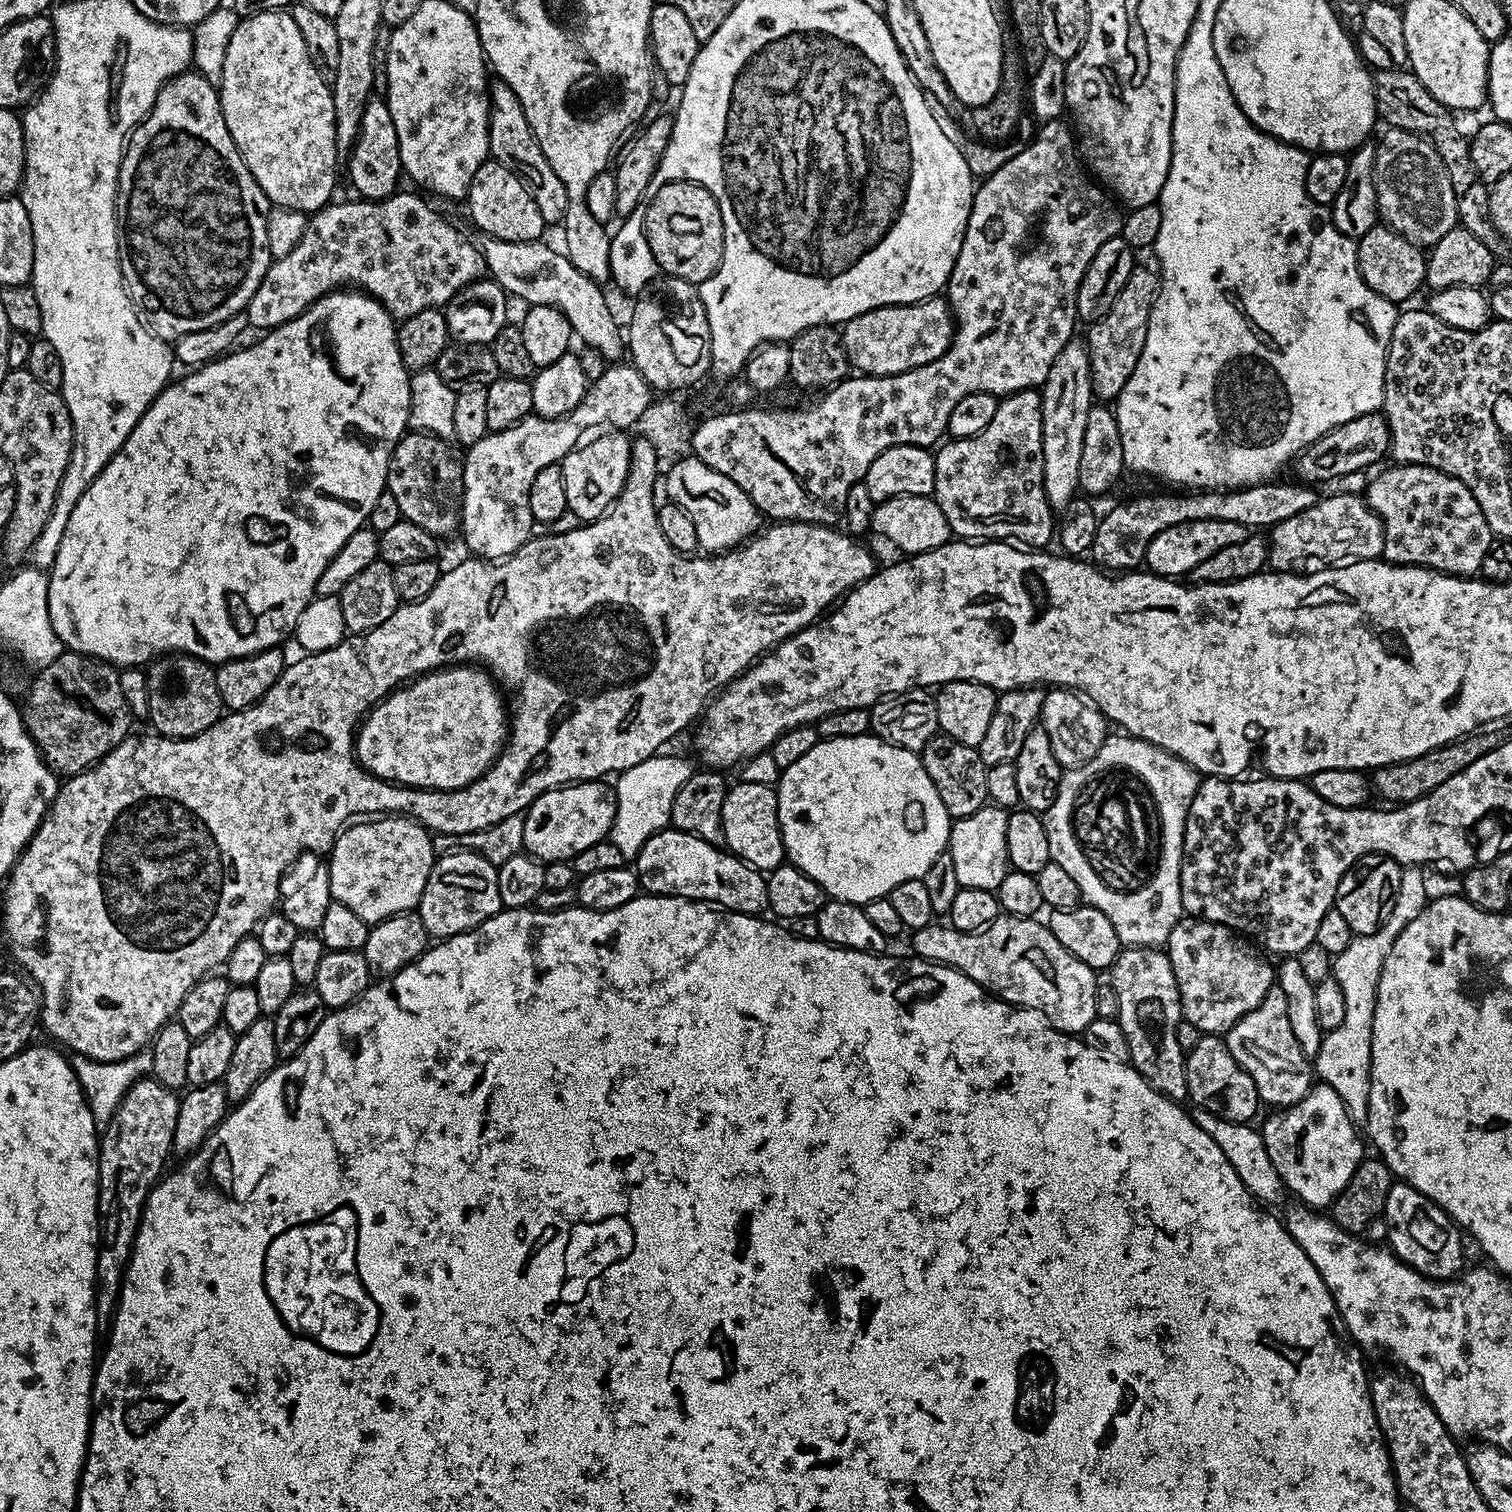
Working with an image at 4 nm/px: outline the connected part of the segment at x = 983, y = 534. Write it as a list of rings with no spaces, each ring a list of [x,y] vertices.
[[[1039,391],[1016,392],[1013,396],[1003,397],[1000,400],[998,410],[994,410],[994,419],[990,421],[990,426],[986,426],[986,430],[982,430],[977,436],[962,438],[961,440],[952,438],[947,442],[949,444],[941,443],[934,452],[936,458],[936,465],[934,466],[934,499],[938,502],[938,506],[942,506],[942,514],[946,514],[946,522],[950,522],[953,533],[959,534],[969,542],[1011,542],[1017,546],[1023,546],[1028,550],[1047,549],[1049,547],[1048,543],[1051,540],[1053,543],[1054,540],[1054,513],[1050,502],[1046,498],[1046,490],[1044,489],[1042,402],[1040,401]]]

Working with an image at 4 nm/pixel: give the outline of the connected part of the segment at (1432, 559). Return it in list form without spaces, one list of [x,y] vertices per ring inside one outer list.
[[[1396,464],[1380,472],[1368,484],[1368,507],[1384,527],[1383,559],[1389,564],[1413,564],[1415,568],[1432,568],[1448,576],[1472,578],[1479,573],[1482,558],[1493,534],[1474,495],[1450,474],[1426,465]]]

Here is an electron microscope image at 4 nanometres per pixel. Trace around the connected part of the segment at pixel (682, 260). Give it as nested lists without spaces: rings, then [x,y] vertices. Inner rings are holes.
[[[672,180],[651,195],[646,210],[644,237],[663,273],[698,286],[717,272],[724,253],[724,227],[720,204],[708,188],[690,180]]]

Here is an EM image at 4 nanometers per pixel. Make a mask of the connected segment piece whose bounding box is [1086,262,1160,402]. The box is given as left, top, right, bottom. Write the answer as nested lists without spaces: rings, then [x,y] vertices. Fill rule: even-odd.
[[[1144,262],[1137,263],[1132,269],[1130,278],[1126,278],[1126,286],[1122,286],[1122,294],[1114,298],[1114,306],[1100,320],[1091,321],[1086,339],[1088,357],[1090,358],[1090,374],[1092,375],[1092,394],[1097,401],[1115,402],[1122,394],[1122,386],[1126,386],[1126,378],[1134,374],[1134,366],[1138,366],[1138,358],[1142,358],[1142,346],[1146,346],[1146,330],[1150,322],[1152,307],[1156,295],[1160,293],[1160,273],[1155,267],[1147,268]]]

